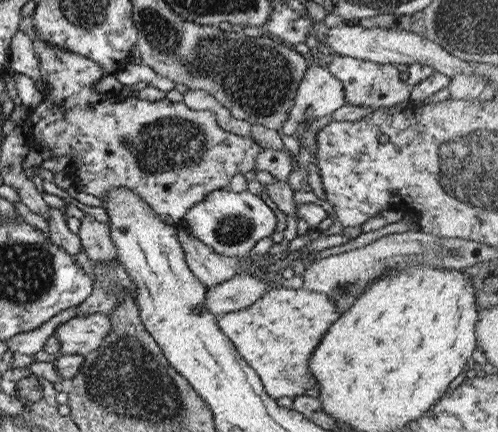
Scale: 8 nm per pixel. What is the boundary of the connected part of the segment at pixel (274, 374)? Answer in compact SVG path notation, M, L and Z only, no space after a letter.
M280 286L268 290L263 298L260 298L247 310L230 312L216 318L220 330L229 338L230 342L233 342L238 354L258 374L265 386L266 393L277 400L282 396L294 398L304 395L306 390L316 387L317 380L310 373L308 362L326 331L341 316L341 313L337 312L338 310L337 305L325 294L304 288L294 289Z

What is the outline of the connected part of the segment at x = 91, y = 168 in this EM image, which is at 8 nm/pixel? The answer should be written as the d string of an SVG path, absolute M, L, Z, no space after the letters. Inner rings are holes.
M34 35L31 40L46 86L42 89L42 101L31 109L27 118L27 136L36 149L53 150L53 158L70 156L72 161L64 176L70 176L78 191L102 201L112 190L125 189L135 193L156 216L160 216L159 220L175 226L182 223L188 210L202 202L208 194L228 187L234 175L252 170L258 172L253 167L262 147L251 136L238 136L220 128L212 110L192 110L183 100L172 102L162 98L152 102L102 93L96 86L104 76L108 76L108 71L100 65L64 47L50 45Z

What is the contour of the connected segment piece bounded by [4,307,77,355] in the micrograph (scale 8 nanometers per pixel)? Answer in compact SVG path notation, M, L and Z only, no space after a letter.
M73 307L67 309L65 312L57 314L54 318L51 318L48 322L44 323L40 328L31 330L30 332L23 332L9 338L6 346L11 351L21 352L22 354L33 355L36 352L42 350L44 344L50 335L54 333L58 324L64 324L70 318L76 316L77 308Z

